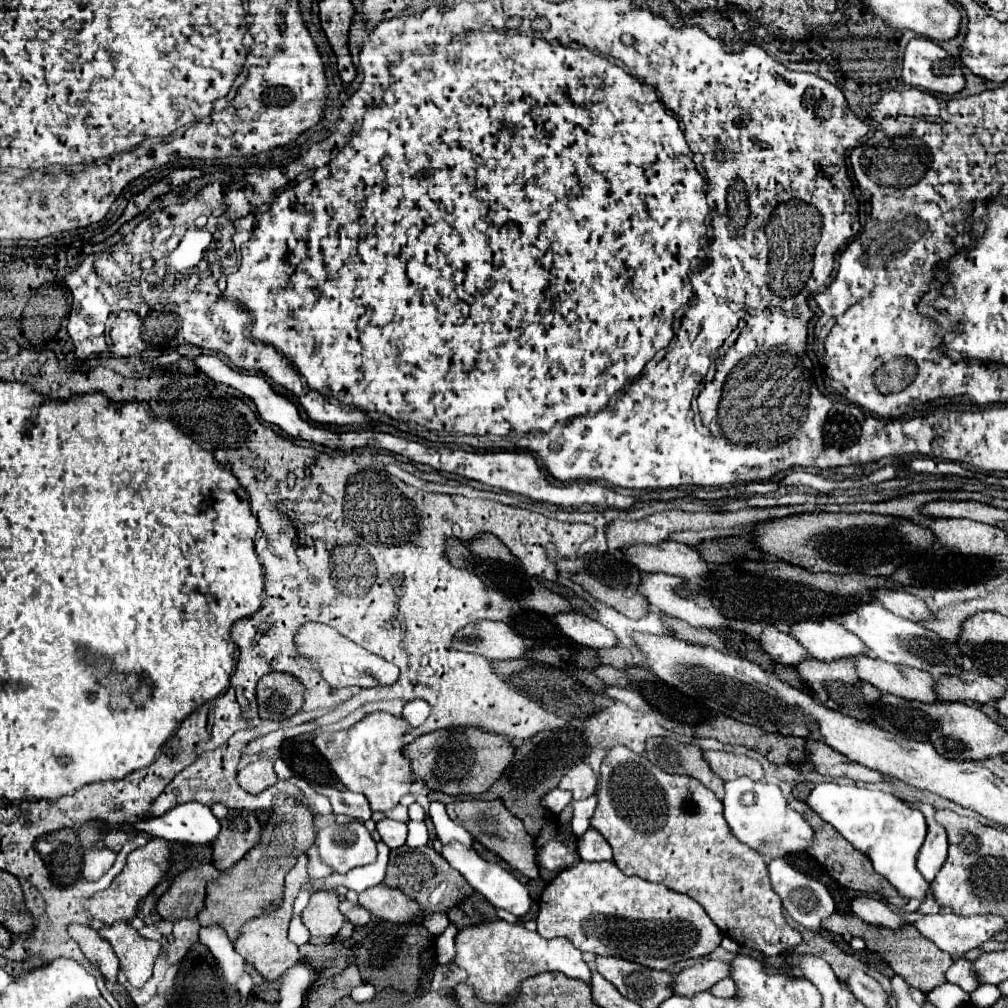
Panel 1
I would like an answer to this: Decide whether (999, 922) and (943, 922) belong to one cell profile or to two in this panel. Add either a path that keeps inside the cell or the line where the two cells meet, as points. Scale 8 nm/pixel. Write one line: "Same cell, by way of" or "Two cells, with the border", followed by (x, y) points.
Same cell, by way of (971, 924)

